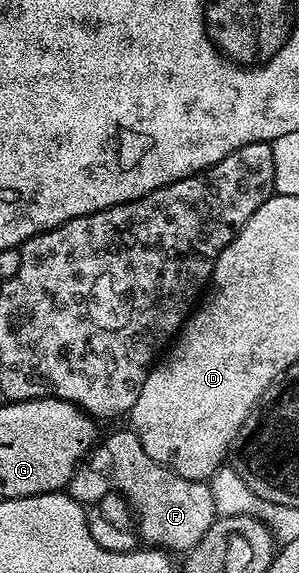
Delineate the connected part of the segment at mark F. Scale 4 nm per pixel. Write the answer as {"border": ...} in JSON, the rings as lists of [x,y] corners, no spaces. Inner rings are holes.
{"border":[[[125,427],[103,441],[88,454],[84,463],[78,465],[67,486],[69,496],[82,503],[97,503],[110,490],[116,491],[135,506],[136,532],[146,546],[166,551],[194,549],[218,516],[208,484],[183,479],[178,473],[155,463],[155,459],[143,451],[143,443],[139,443],[132,428]]]}

